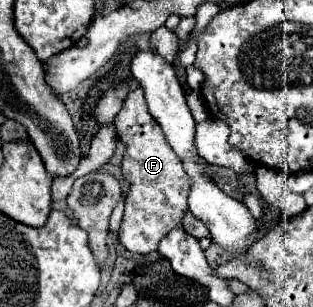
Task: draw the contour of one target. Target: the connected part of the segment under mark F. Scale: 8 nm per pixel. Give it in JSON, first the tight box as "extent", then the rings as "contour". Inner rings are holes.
{"extent":[114,85,190,253],"contour":[[[136,85],[126,101],[118,117],[114,119],[118,139],[126,145],[122,175],[130,183],[130,191],[126,197],[126,213],[122,217],[120,241],[128,251],[134,253],[152,253],[158,247],[158,241],[176,225],[182,225],[182,215],[188,211],[188,191],[190,179],[182,169],[180,159],[172,153],[162,127],[148,113],[148,105],[142,93],[142,85]]]}

